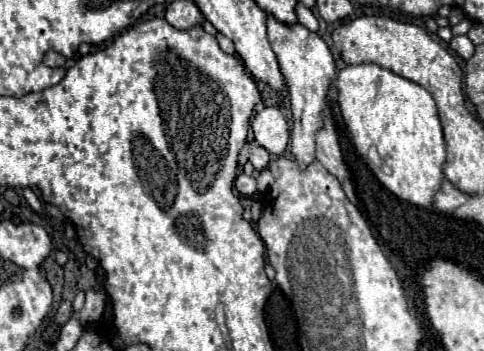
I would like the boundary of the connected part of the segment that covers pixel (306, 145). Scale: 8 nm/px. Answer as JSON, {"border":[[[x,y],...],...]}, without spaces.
{"border":[[[268,16],[266,24],[268,24],[270,46],[276,52],[280,70],[290,90],[290,108],[294,114],[294,126],[290,132],[292,154],[300,162],[300,166],[306,166],[308,162],[314,160],[314,134],[322,126],[324,92],[330,86],[330,80],[336,76],[336,64],[334,64],[332,52],[326,46],[326,42],[318,34],[310,32],[308,28],[284,26],[276,22],[272,16]]]}

